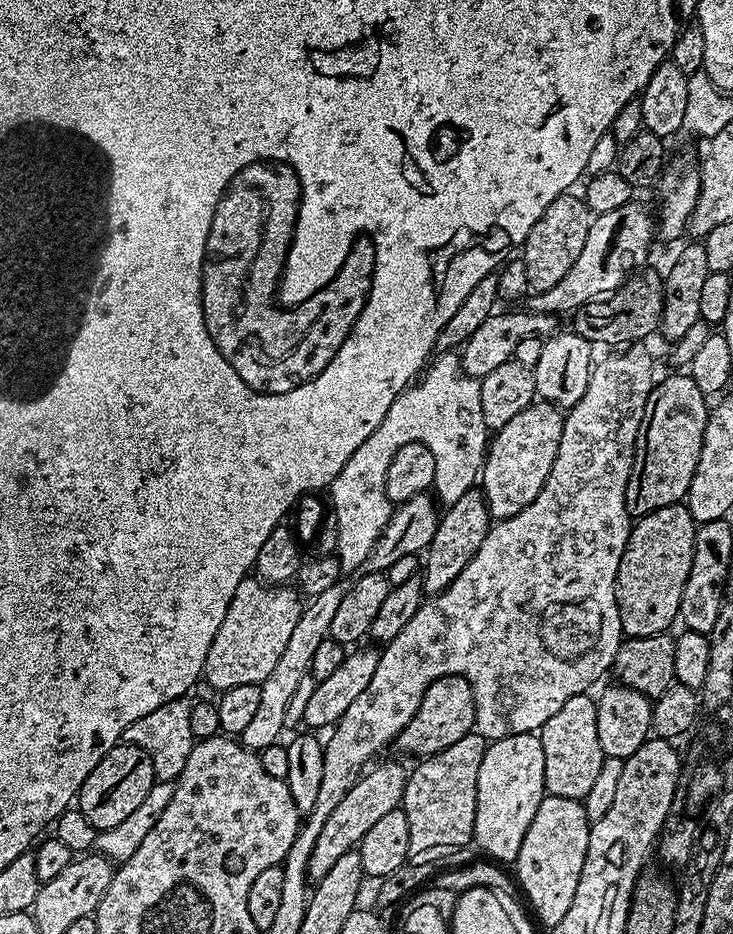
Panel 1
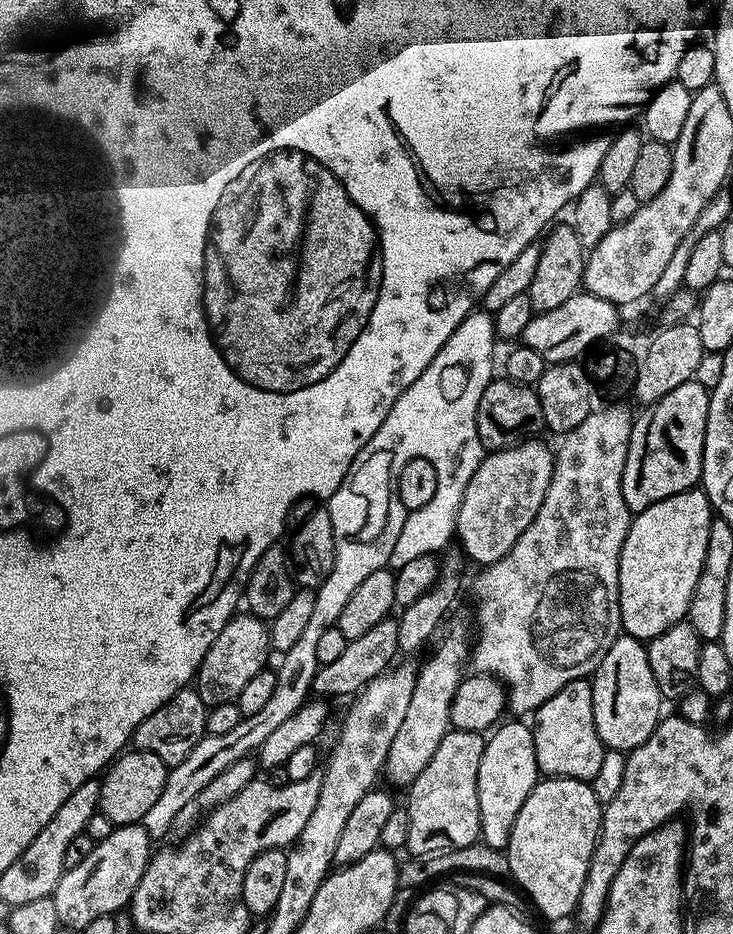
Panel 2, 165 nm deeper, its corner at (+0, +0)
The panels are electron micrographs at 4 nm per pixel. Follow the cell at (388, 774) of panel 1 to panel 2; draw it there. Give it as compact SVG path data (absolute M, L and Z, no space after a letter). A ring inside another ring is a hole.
M452 632L441 642L424 669L419 669L416 689L410 698L410 710L406 710L406 718L402 718L402 726L398 726L398 734L394 734L388 757L384 759L382 772L390 783L410 786L414 778L426 770L426 762L434 758L434 750L438 750L442 738L446 738L452 728L452 703L469 664L470 640L460 632Z

